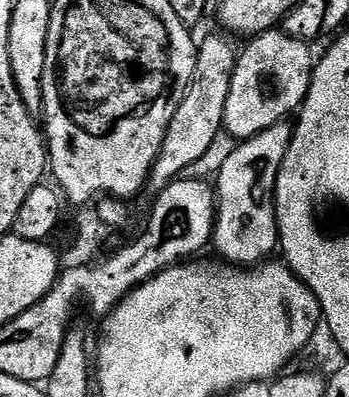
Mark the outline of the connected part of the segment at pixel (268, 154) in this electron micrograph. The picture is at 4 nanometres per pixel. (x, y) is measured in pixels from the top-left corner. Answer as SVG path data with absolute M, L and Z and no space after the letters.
M288 121L277 122L259 132L253 138L238 141L237 146L225 158L221 171L215 181L217 196L217 221L213 224L212 249L217 249L218 259L242 268L252 268L268 259L272 250L279 246L277 233L277 173L281 171L283 160L287 156L287 148L293 139L293 126Z

